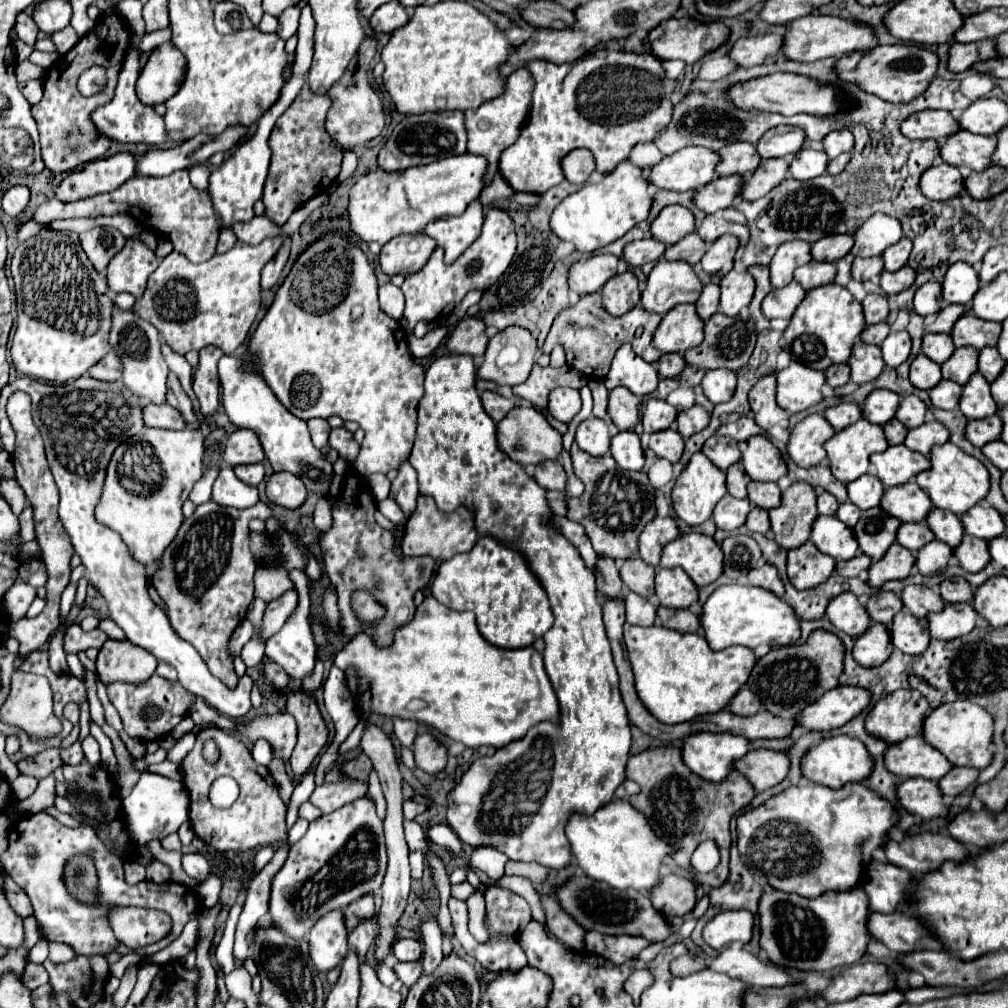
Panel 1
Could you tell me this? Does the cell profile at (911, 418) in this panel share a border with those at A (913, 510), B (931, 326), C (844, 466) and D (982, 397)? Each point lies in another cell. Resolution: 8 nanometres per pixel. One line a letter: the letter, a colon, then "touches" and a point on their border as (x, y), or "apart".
A: apart
B: apart
C: apart
D: apart

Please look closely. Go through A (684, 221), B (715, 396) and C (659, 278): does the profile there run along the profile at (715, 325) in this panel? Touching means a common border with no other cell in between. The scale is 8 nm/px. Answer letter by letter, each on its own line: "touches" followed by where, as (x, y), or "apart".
A: apart
B: touches (723, 368)
C: apart

